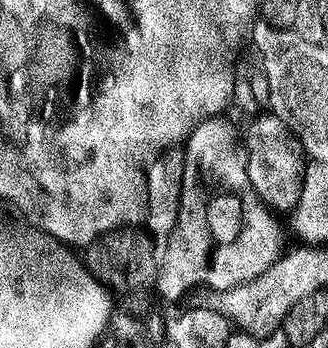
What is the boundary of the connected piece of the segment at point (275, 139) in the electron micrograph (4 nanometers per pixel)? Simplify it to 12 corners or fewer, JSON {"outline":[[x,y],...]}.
{"outline":[[271,112],[243,131],[256,197],[273,211],[299,201],[306,155]]}

